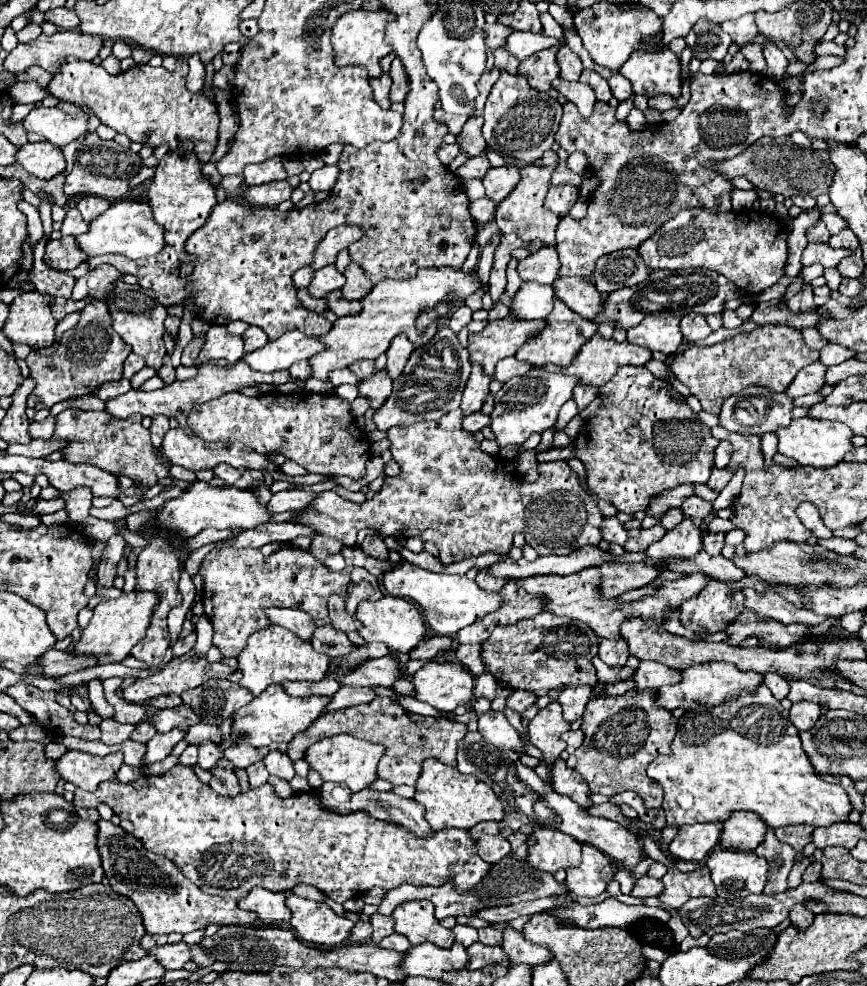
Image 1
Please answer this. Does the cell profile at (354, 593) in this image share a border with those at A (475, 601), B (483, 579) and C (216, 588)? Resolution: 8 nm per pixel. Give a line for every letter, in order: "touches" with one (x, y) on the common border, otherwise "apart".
A: touches (382, 586)
B: apart
C: touches (347, 585)

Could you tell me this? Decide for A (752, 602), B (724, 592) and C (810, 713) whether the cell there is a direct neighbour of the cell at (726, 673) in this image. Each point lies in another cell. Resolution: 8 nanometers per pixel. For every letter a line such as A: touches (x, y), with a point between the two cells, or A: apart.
A: apart
B: apart
C: apart

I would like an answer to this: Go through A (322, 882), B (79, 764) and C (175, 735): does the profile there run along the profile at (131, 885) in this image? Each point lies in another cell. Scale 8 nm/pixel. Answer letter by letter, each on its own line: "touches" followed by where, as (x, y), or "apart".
A: touches (181, 872)
B: apart
C: apart

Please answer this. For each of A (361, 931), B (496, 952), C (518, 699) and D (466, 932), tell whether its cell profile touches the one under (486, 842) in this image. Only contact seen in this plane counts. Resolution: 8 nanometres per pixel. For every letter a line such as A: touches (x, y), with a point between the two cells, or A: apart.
A: apart
B: apart
C: apart
D: apart

